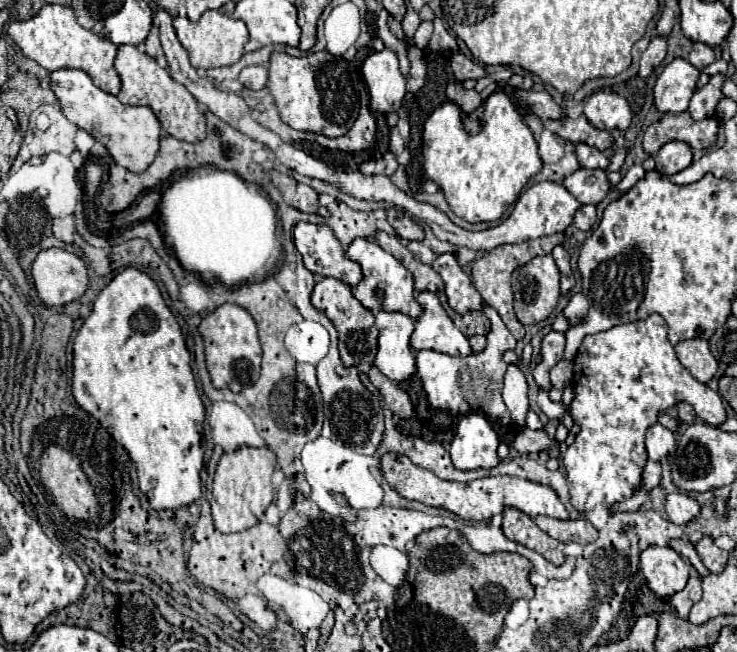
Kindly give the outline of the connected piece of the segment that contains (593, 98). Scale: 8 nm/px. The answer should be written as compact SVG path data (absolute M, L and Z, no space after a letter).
M596 91L584 101L586 119L598 129L628 129L632 121L632 111L628 101L612 91Z

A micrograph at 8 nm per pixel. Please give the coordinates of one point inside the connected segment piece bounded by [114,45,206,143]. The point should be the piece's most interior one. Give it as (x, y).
(142, 81)

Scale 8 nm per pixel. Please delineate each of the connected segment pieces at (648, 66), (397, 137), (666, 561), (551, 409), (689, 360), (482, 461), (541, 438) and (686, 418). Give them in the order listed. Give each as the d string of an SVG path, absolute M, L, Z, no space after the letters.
M654 37L648 45L648 49L640 57L640 71L638 75L646 79L666 57L666 39L664 37Z
M394 127L394 129L390 131L390 147L388 147L388 149L398 157L398 155L404 151L404 147L406 147L406 143L404 143L398 127Z
M650 545L640 553L640 571L650 591L658 597L672 597L688 581L688 565L672 547Z
M540 391L540 395L538 395L538 407L540 407L550 419L560 419L562 415L569 414L568 406L562 405L560 402L550 401L546 391Z
M706 339L680 341L674 349L676 349L676 355L678 355L680 363L700 383L708 383L716 375L718 361L710 353L710 347L708 347L708 341Z
M468 413L460 419L450 445L452 463L460 469L492 469L498 465L498 443L488 419L482 413Z
M522 427L514 439L514 449L520 453L538 453L542 449L550 449L550 439L546 431L532 431L528 427Z
M678 403L676 409L678 409L680 421L684 421L684 423L692 423L692 421L694 421L696 413L694 413L694 407L692 407L690 403Z

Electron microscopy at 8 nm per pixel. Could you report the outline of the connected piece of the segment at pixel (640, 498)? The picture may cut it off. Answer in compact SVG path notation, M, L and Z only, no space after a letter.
M640 489L640 491L636 491L636 495L632 495L630 499L616 503L616 505L612 507L612 515L614 515L614 513L622 513L622 511L638 511L644 503L646 503L646 499L644 499L644 489Z

